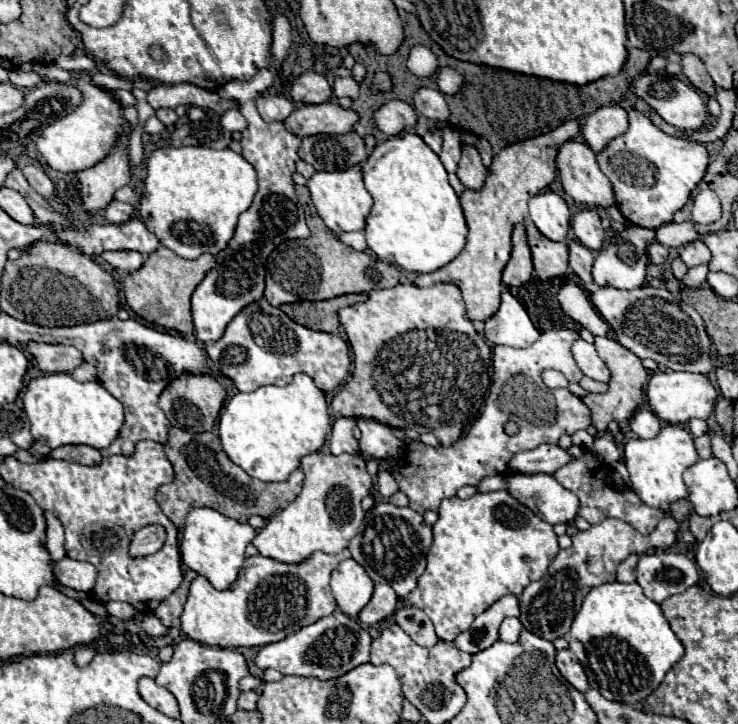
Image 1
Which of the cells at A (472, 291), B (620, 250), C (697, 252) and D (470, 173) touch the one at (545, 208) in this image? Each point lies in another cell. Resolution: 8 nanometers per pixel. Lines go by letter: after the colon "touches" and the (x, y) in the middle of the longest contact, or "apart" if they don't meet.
A: touches (530, 198)
B: apart
C: apart
D: apart

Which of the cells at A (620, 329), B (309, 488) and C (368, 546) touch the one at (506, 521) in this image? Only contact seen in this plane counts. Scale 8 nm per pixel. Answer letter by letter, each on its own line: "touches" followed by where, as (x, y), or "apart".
A: apart
B: apart
C: touches (425, 563)

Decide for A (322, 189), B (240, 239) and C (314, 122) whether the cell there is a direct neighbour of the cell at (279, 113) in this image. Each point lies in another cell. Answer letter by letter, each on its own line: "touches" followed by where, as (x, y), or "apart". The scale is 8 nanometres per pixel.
A: apart
B: touches (258, 110)
C: touches (291, 113)

